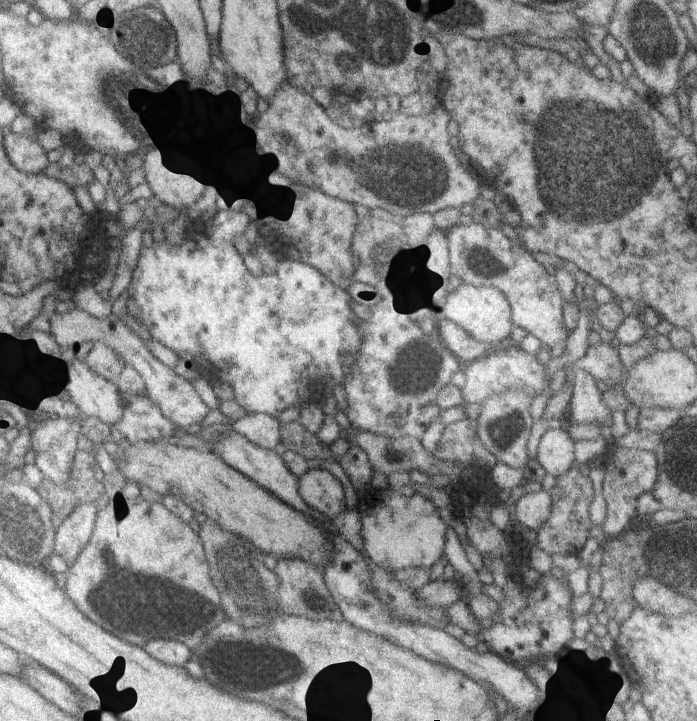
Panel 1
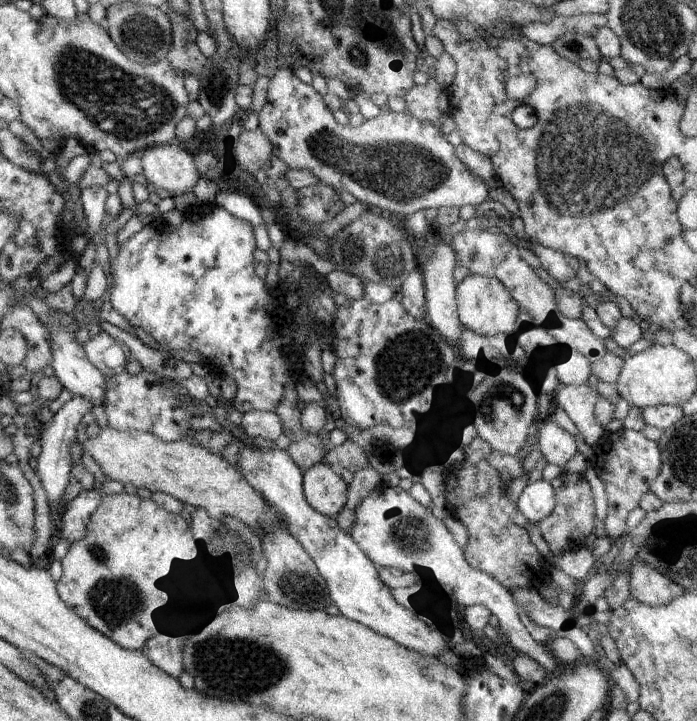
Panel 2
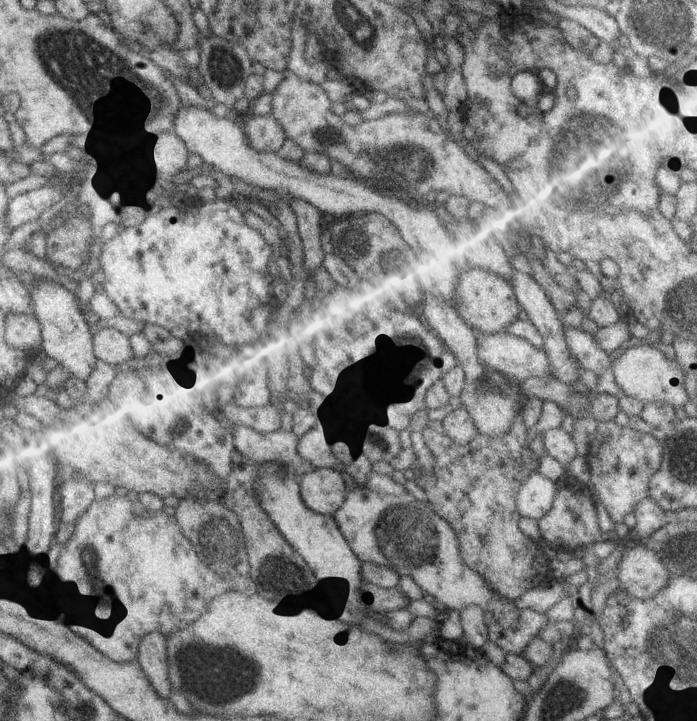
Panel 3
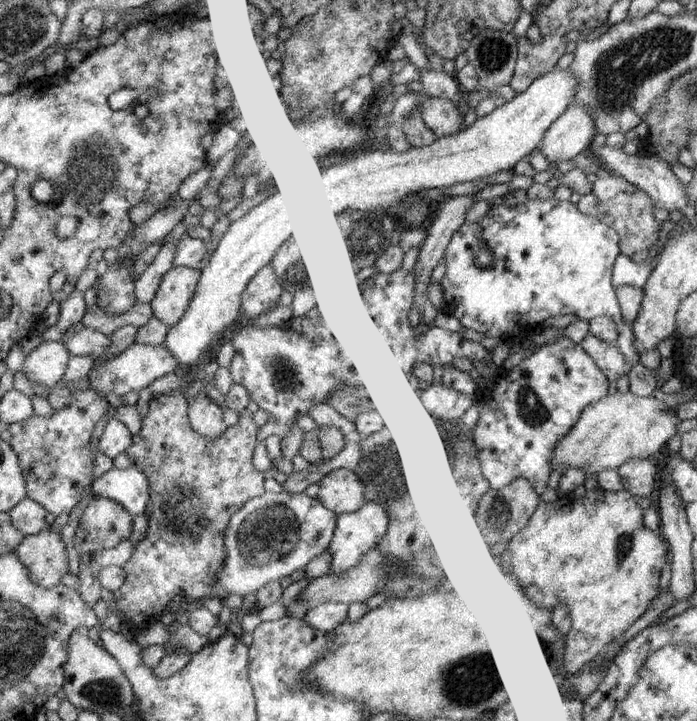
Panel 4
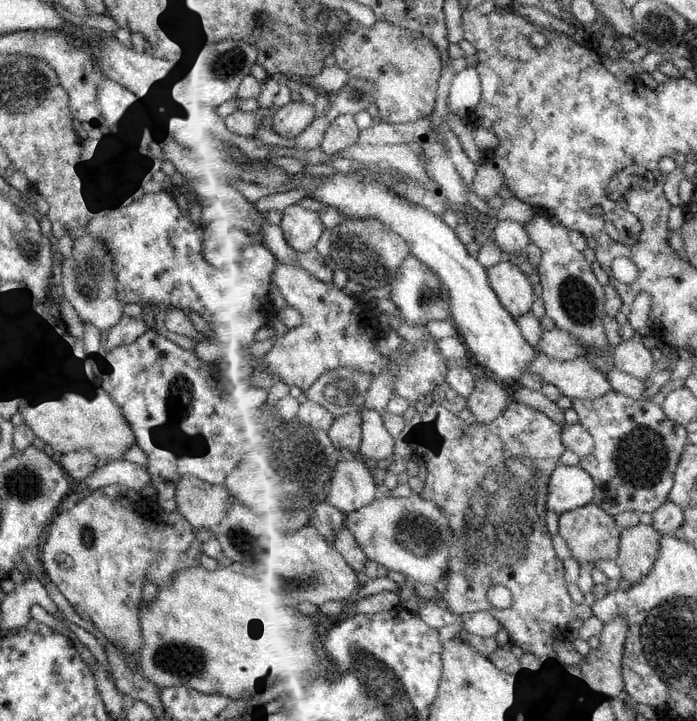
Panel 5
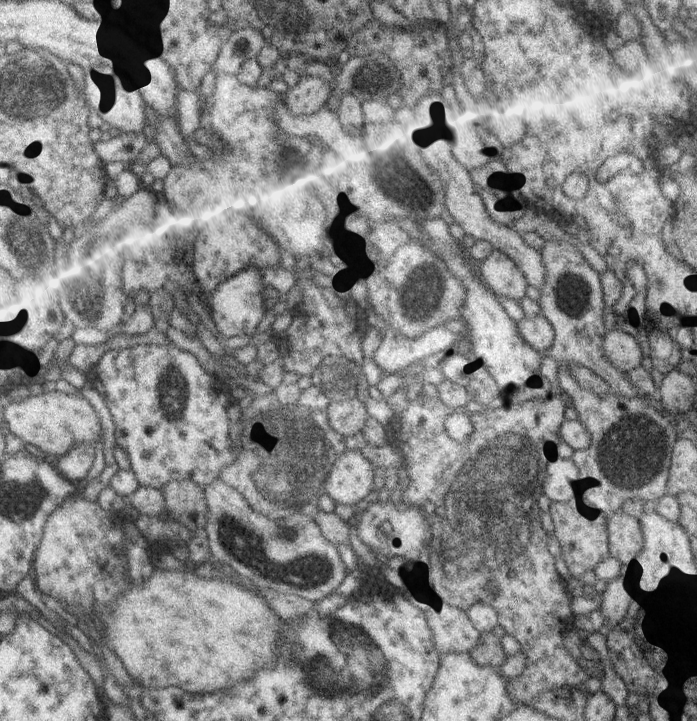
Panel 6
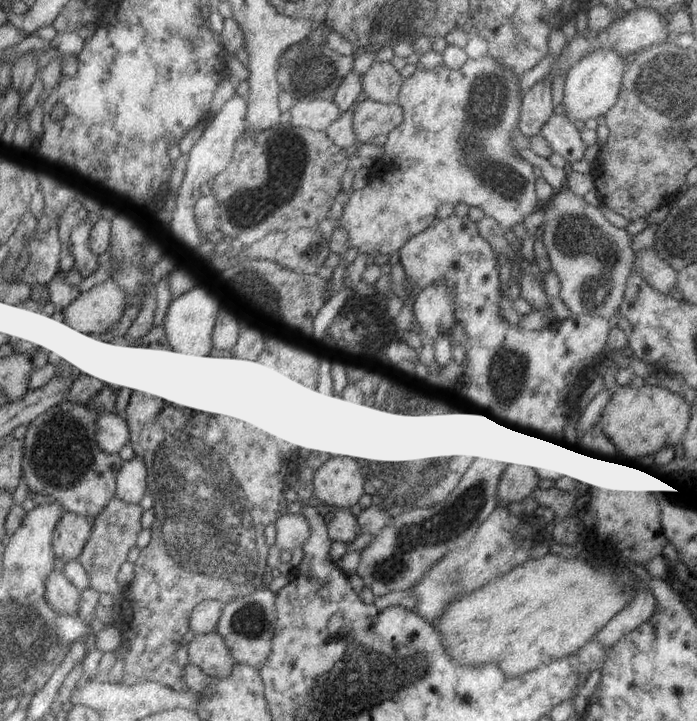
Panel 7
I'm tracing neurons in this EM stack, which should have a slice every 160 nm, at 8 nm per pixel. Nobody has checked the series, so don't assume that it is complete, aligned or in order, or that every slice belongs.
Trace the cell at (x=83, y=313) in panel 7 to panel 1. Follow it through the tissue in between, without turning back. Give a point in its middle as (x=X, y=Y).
(x=669, y=380)

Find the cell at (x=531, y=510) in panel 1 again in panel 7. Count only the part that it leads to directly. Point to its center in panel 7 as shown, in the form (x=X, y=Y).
(x=132, y=485)

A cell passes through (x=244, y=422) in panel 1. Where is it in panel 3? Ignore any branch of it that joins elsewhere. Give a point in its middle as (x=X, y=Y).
(x=265, y=420)

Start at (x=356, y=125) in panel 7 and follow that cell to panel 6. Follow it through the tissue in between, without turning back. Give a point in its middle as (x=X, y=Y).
(x=325, y=125)

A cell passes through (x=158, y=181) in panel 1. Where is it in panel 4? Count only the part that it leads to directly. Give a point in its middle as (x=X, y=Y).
(x=573, y=133)

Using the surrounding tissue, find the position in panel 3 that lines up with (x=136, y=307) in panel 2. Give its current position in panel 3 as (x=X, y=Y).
(x=142, y=304)

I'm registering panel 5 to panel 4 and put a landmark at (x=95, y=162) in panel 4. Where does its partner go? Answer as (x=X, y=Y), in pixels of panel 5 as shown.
(x=584, y=162)

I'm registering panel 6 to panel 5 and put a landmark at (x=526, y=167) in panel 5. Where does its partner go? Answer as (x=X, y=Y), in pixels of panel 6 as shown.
(x=519, y=161)

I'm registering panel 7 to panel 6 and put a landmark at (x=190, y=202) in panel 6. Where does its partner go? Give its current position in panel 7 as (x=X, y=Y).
(x=511, y=196)

